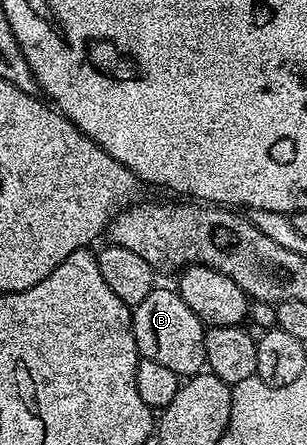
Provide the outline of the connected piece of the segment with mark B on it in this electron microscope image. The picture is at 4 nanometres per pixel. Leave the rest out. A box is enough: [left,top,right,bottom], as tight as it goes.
[132,286,207,377]

